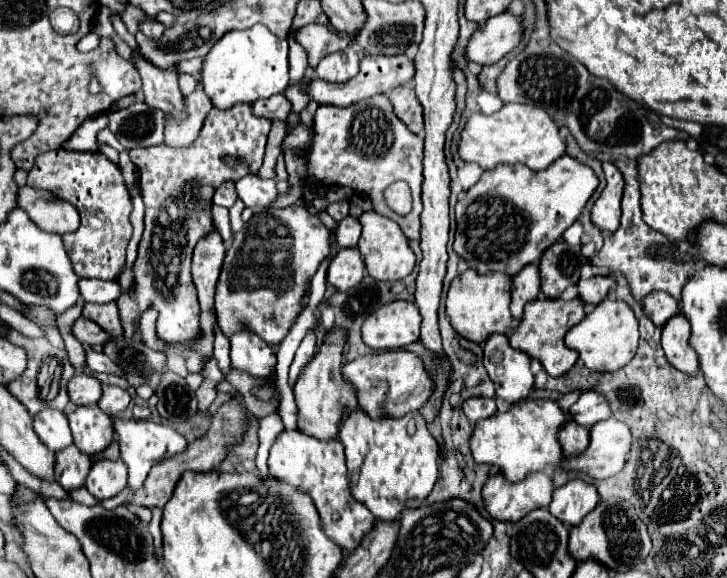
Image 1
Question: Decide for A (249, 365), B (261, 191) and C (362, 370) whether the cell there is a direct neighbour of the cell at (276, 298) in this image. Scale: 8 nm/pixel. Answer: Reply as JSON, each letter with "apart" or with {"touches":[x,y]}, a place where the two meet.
{"A":{"touches":[253,334]},"B":{"touches":[261,207]},"C":"apart"}

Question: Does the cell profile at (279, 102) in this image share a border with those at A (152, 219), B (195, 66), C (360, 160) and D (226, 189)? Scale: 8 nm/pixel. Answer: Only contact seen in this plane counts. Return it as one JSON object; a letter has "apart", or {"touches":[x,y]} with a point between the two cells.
{"A":{"touches":[258,115]},"B":"apart","C":"apart","D":"apart"}

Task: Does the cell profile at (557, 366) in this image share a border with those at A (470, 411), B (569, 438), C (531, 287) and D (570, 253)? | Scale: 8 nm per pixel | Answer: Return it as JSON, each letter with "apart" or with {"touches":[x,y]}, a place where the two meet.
{"A":"apart","B":"apart","C":{"touches":[526,304]},"D":{"touches":[549,298]}}

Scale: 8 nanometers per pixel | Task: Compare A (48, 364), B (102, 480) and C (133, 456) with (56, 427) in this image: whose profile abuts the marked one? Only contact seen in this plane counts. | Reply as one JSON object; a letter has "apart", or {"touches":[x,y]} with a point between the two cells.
{"A":{"touches":[50,408]},"B":"apart","C":"apart"}

